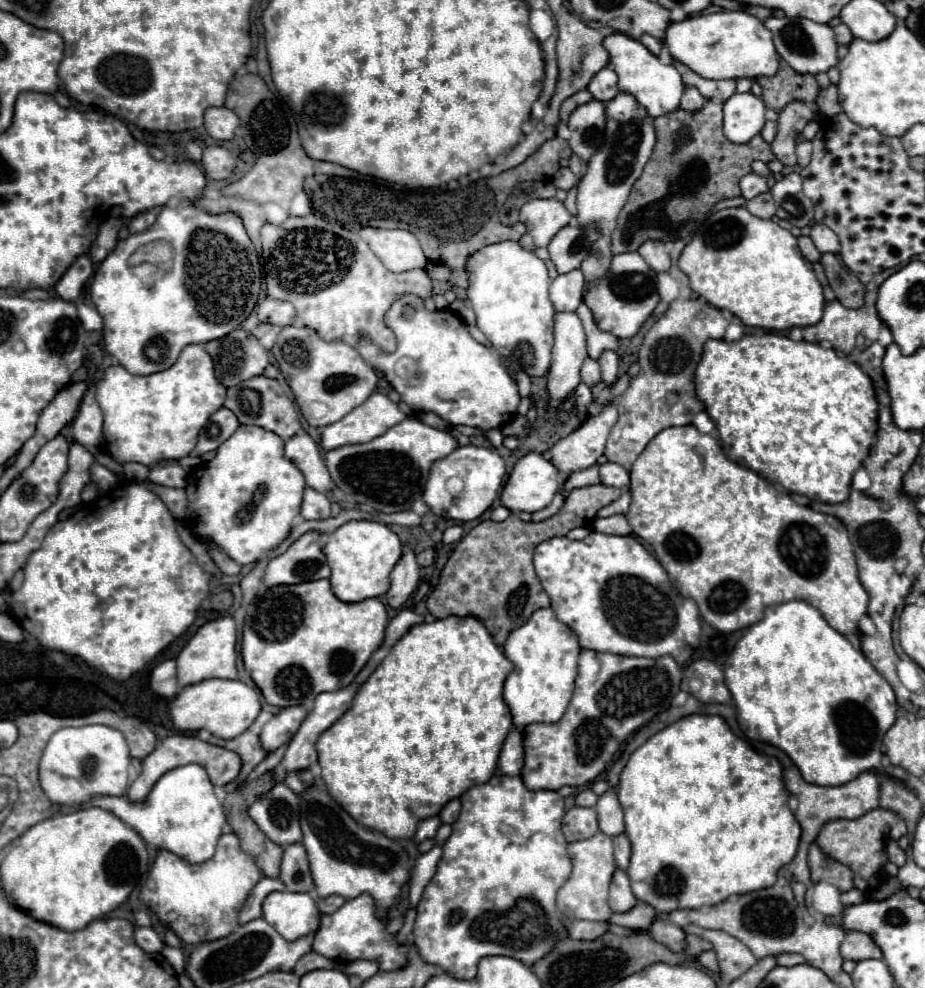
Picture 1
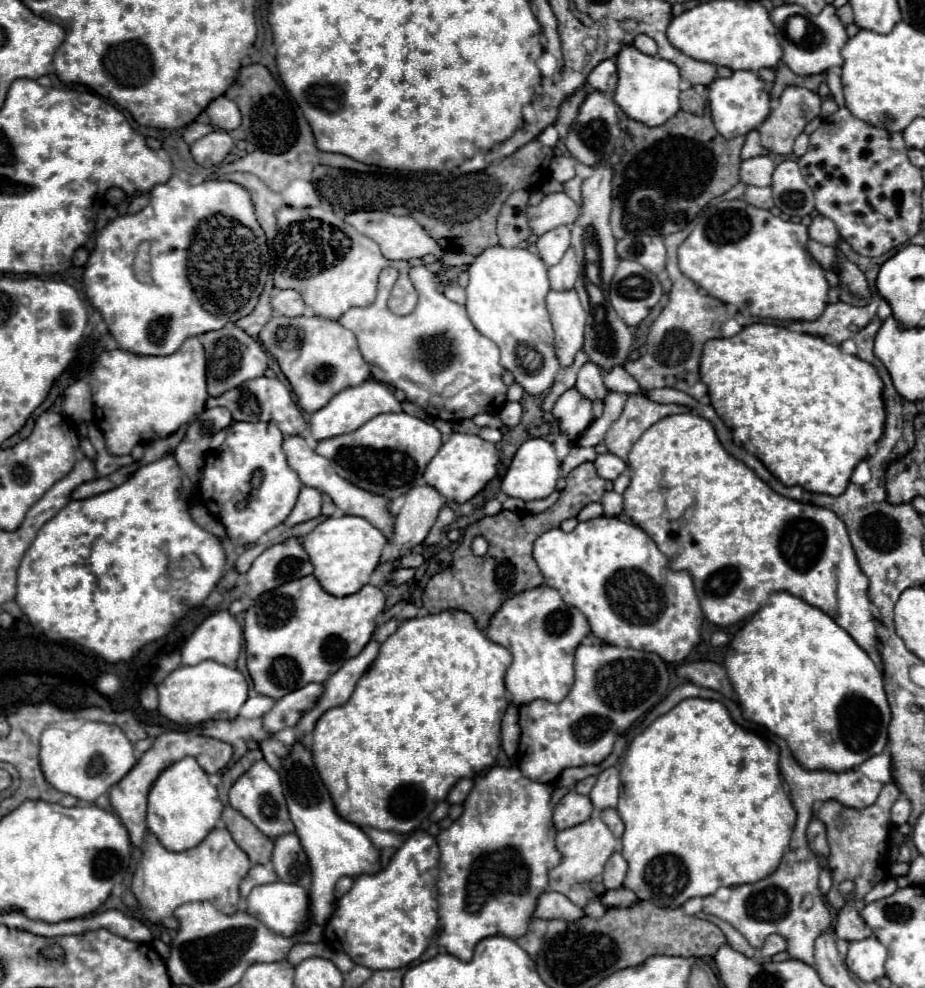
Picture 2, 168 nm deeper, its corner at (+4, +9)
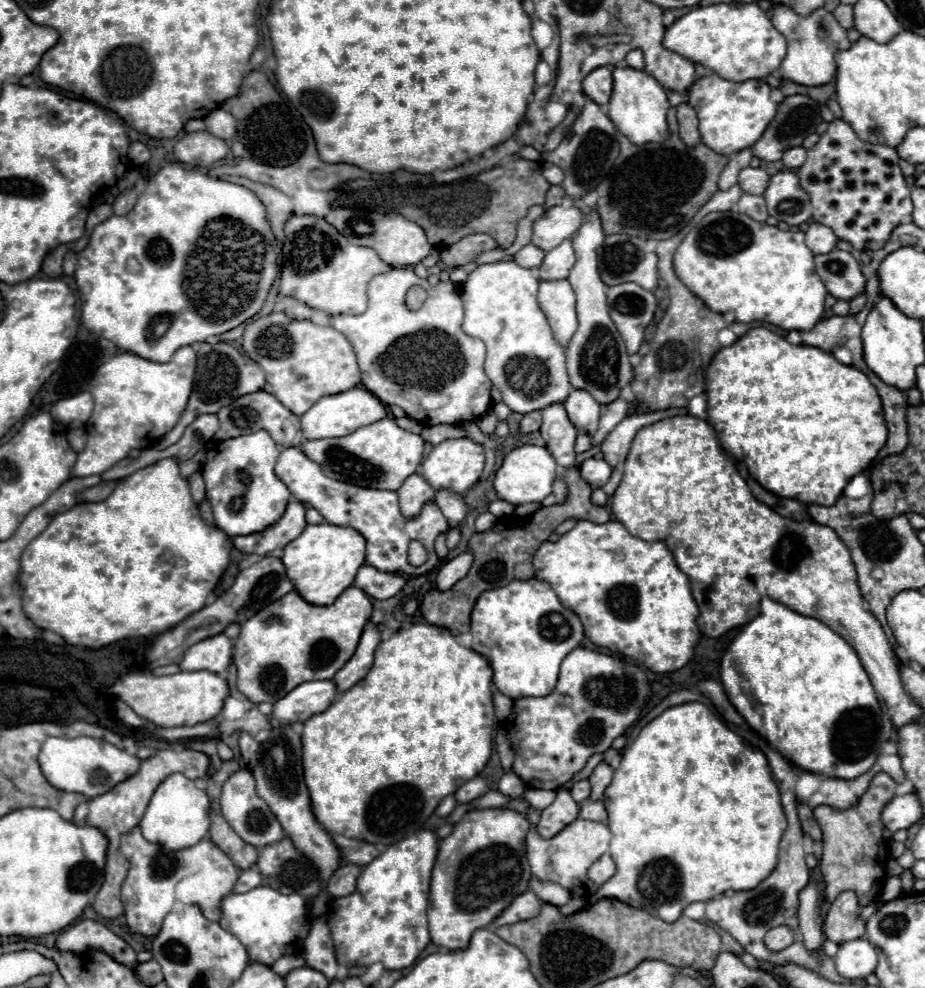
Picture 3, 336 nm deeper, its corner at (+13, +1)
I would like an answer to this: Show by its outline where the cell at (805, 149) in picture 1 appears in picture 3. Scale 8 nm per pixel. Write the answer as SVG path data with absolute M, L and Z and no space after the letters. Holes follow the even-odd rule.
M792 147L792 149L788 149L788 151L782 155L782 163L784 163L788 169L796 171L796 169L804 163L804 157L806 157L806 149L804 149L804 147Z

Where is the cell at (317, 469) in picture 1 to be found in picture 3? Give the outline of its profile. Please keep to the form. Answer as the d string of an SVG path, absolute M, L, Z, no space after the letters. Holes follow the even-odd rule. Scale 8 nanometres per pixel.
M298 447L282 449L276 463L276 475L282 479L282 483L292 491L292 495L298 501L318 509L328 523L344 525L360 531L366 539L366 565L372 565L380 571L406 573L406 575L424 575L440 565L440 559L434 551L434 541L438 533L444 533L448 529L448 523L436 503L424 505L420 517L404 519L398 507L396 493L378 491L378 489L360 489L342 481L332 481L320 471L320 465L304 457L304 453ZM412 539L420 541L428 551L428 559L420 567L414 567L408 561L408 543Z

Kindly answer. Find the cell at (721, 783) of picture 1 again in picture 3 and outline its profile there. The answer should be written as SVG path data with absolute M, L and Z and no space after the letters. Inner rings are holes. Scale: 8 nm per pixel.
M684 703L684 705L676 705L676 707L666 709L662 715L652 719L640 731L640 735L634 739L634 743L630 747L624 747L620 767L616 769L612 783L606 789L604 805L606 805L606 811L608 811L608 829L612 833L610 857L616 863L616 875L612 879L608 879L598 889L598 897L620 899L620 901L624 901L624 903L628 903L632 907L646 909L648 913L652 913L652 915L656 915L656 917L660 917L664 921L676 921L680 917L680 913L684 911L684 907L694 903L694 901L714 899L714 897L722 895L728 889L744 891L744 889L754 889L756 885L760 885L760 881L764 881L776 867L778 843L780 843L780 837L782 837L782 833L786 829L786 817L784 817L784 811L782 811L778 787L776 787L776 783L772 779L772 771L770 771L768 761L766 761L766 755L762 751L758 751L758 749L748 747L742 741L742 737L738 737L734 731L730 731L714 715L714 711L708 709L702 703Z

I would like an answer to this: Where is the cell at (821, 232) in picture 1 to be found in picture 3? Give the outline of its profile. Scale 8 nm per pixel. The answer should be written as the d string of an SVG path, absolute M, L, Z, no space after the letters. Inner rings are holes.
M810 223L806 231L806 245L814 255L830 253L836 247L836 243L838 243L838 237L832 233L832 229L820 223Z

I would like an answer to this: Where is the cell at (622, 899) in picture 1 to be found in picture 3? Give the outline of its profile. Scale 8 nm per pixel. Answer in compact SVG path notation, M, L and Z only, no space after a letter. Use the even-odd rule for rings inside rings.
M608 853L602 855L602 857L588 869L590 881L594 881L598 887L604 885L614 873L616 873L616 865L614 865L614 861L612 861L612 857L610 857Z

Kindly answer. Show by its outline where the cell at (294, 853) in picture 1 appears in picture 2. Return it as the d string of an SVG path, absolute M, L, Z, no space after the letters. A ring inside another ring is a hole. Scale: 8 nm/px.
M287 833L275 839L275 849L271 855L275 873L285 883L295 883L305 889L311 885L311 871L307 855L299 843L299 837L295 833Z

